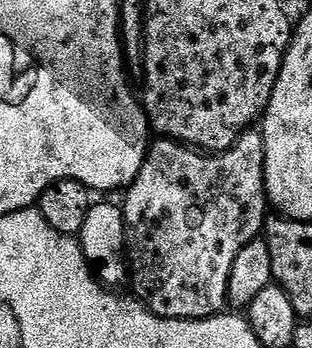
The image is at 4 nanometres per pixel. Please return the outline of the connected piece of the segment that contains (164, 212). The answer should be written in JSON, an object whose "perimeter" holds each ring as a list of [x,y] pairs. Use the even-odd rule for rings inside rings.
{"perimeter":[[[248,131],[224,153],[208,155],[203,151],[196,151],[178,141],[159,139],[148,148],[147,157],[143,161],[141,171],[132,185],[125,190],[127,198],[121,201],[123,222],[125,223],[125,235],[127,236],[126,260],[129,262],[129,281],[135,284],[133,290],[136,298],[142,299],[151,312],[158,317],[178,317],[185,321],[199,321],[203,317],[213,317],[224,312],[228,308],[227,288],[229,287],[229,275],[233,271],[233,259],[250,241],[256,240],[264,232],[265,222],[269,216],[269,202],[265,191],[265,175],[263,174],[263,135],[259,131]]]}

